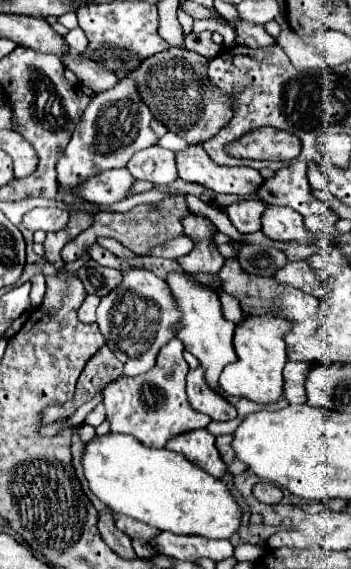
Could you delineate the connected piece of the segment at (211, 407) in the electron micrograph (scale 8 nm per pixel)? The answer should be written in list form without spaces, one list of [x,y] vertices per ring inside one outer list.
[[[202,367],[188,373],[188,401],[196,411],[208,415],[212,421],[228,421],[238,415],[232,403],[208,389]]]

